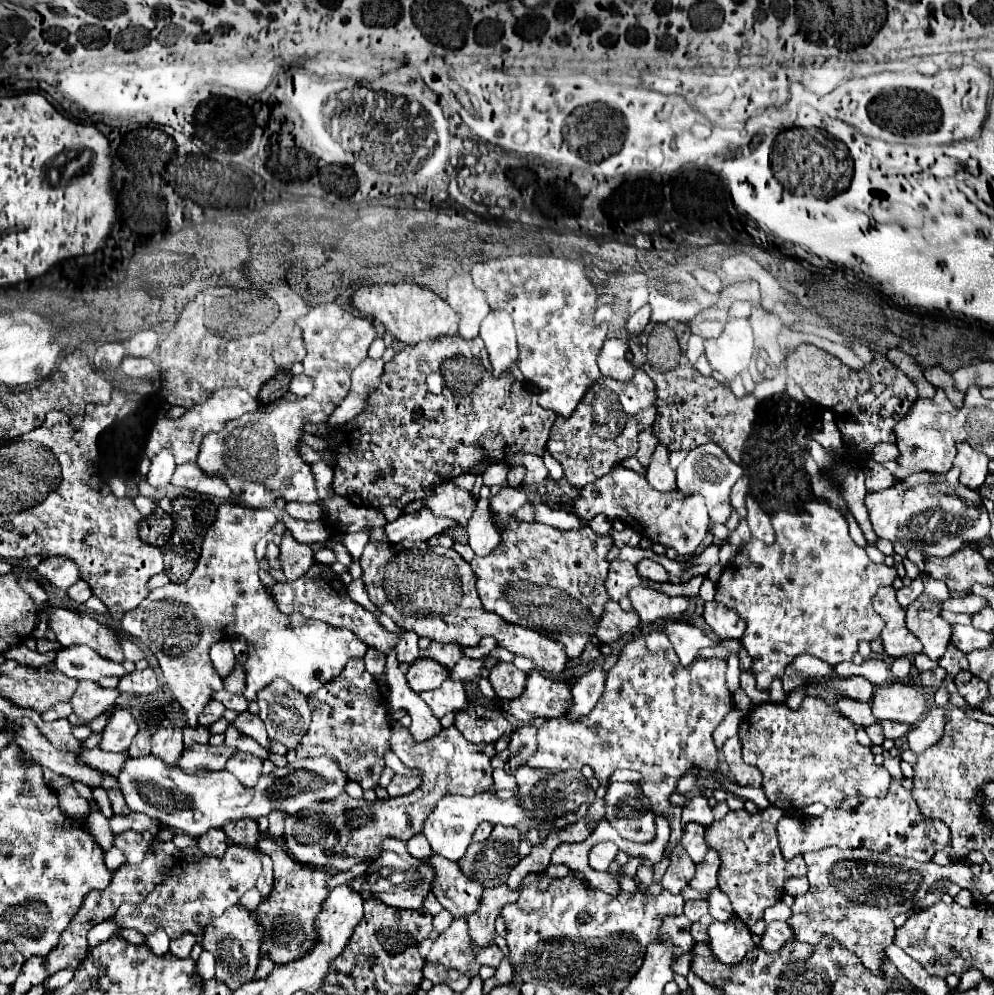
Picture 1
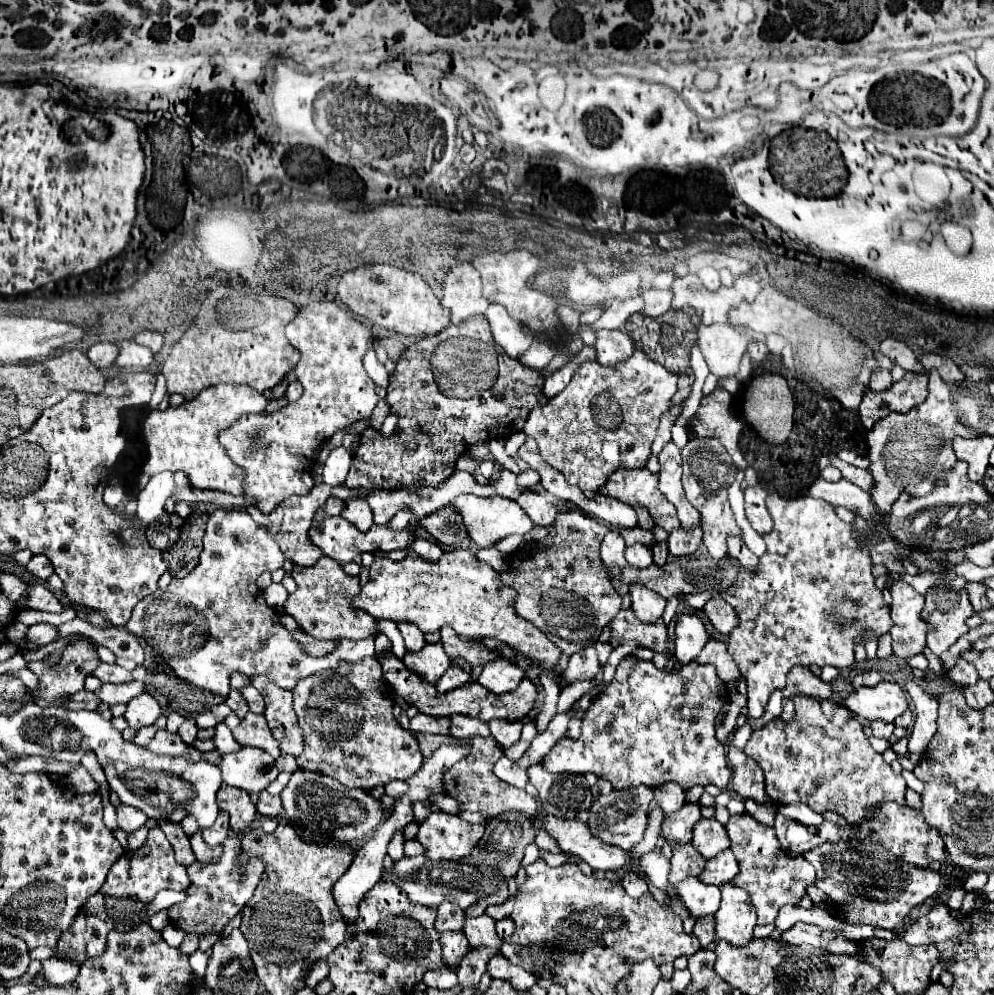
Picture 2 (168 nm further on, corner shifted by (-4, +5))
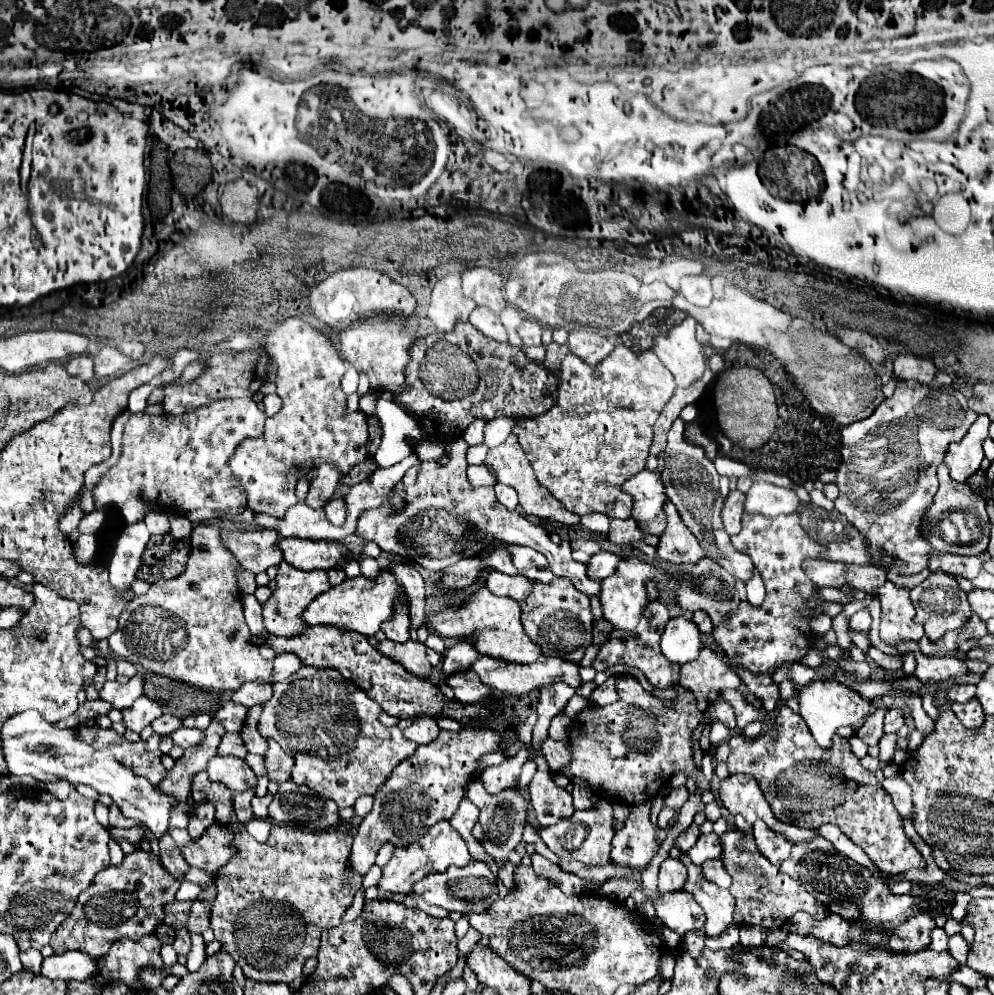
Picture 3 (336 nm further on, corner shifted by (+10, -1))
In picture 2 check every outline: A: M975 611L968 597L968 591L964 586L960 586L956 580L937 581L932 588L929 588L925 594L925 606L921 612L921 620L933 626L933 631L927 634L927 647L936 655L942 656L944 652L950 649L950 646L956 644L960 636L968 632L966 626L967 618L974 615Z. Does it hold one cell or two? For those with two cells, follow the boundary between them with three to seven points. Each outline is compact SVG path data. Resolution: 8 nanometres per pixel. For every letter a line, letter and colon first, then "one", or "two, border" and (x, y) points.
A: one

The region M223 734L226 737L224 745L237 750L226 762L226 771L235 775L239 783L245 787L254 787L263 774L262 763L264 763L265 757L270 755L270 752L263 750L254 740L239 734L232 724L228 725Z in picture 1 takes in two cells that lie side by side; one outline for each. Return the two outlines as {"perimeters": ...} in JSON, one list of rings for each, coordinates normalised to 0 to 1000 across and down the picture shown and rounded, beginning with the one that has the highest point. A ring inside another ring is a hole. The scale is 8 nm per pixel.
{"perimeters":[[[[229,729],[227,735],[225,735],[225,749],[233,751],[235,754],[252,757],[254,759],[270,761],[272,756],[265,754],[260,747],[252,742],[247,742],[245,739],[240,738],[239,734],[232,729]]],[[[238,755],[227,766],[226,772],[232,779],[236,779],[240,787],[246,791],[256,791],[263,781],[264,767],[267,761]]]]}

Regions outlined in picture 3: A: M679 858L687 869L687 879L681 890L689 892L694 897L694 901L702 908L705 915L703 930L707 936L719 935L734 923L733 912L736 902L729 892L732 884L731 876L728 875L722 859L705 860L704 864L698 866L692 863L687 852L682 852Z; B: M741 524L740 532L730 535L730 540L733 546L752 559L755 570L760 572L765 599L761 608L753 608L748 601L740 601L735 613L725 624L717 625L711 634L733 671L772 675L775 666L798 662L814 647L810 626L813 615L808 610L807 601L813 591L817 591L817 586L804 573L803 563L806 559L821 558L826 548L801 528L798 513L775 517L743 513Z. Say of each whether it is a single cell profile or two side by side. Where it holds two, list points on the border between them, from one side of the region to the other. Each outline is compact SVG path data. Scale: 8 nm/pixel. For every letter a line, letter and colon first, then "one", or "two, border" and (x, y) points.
A: two, border (701, 866), (700, 870), (706, 878), (720, 887), (728, 889)
B: one

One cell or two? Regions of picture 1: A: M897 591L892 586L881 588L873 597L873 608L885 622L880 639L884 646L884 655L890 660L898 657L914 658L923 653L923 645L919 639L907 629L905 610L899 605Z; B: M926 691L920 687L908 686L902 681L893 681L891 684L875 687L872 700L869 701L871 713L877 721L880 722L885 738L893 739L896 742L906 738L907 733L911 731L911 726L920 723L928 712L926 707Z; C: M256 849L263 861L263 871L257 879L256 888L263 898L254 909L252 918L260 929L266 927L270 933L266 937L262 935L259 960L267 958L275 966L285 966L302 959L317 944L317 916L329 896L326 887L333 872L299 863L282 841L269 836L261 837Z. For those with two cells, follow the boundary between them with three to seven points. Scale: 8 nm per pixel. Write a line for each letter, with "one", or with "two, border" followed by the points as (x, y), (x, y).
A: one
B: two, border (880, 723), (886, 719), (906, 722), (911, 725)
C: two, border (260, 853), (266, 854), (272, 863), (272, 883), (270, 890), (264, 897)

